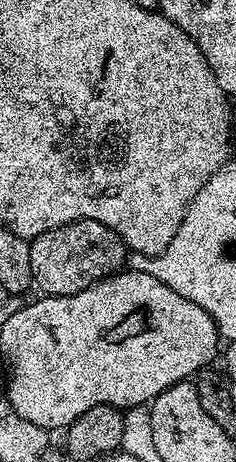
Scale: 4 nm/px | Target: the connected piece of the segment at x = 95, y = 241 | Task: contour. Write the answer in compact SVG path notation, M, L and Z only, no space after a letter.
M75 220L69 224L58 226L54 230L46 230L42 234L31 237L30 240L30 270L32 271L32 283L46 296L73 296L78 290L86 290L91 284L113 272L123 269L126 249L122 238L110 226L93 220Z

